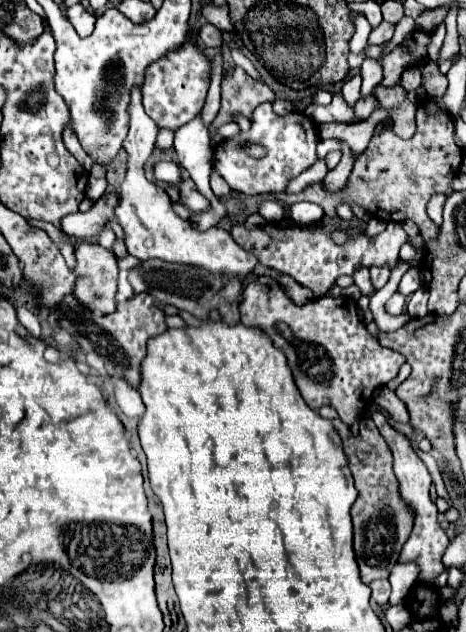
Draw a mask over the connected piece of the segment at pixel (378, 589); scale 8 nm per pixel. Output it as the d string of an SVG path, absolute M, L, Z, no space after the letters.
M377 579L377 581L371 581L371 597L375 599L375 603L383 605L389 601L389 593L391 593L391 587L389 587L389 581L387 579Z

